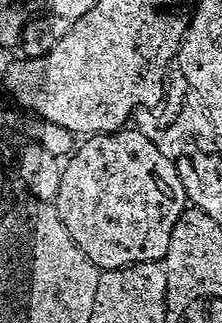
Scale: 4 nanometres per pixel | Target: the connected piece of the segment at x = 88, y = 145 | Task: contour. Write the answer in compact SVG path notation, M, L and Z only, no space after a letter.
M124 126L115 132L99 132L96 136L86 137L75 151L66 157L65 163L62 165L61 182L53 201L53 207L55 213L61 218L65 230L69 230L69 238L73 238L73 242L81 250L81 254L85 254L85 258L89 258L89 262L93 262L96 268L106 270L154 260L166 261L169 238L173 238L173 226L177 226L177 218L181 218L181 214L189 204L181 178L178 177L176 161L172 158L170 160L167 156L170 155L165 154L164 149L153 146L153 142L149 142L149 138L145 138L145 134L140 132L138 127Z

